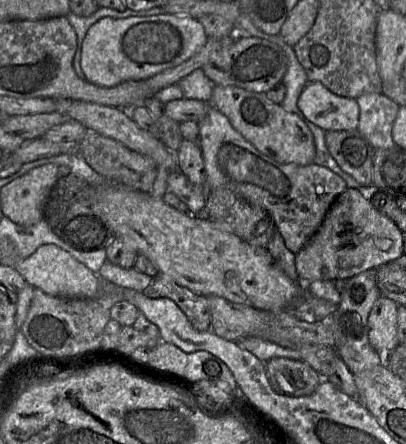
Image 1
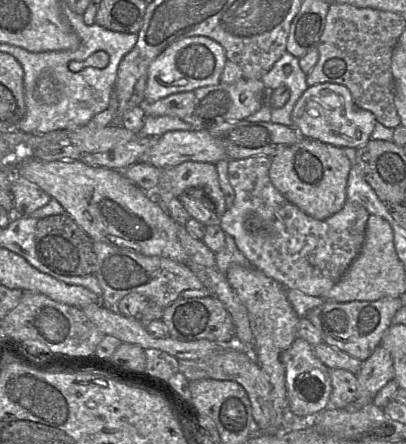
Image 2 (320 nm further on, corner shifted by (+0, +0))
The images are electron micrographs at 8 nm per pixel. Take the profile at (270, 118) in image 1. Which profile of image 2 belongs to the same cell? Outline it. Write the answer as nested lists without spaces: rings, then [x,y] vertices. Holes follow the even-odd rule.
[[[303,138],[271,157],[269,177],[277,190],[306,215],[324,220],[339,212],[347,201],[347,180],[352,164],[339,147]]]

